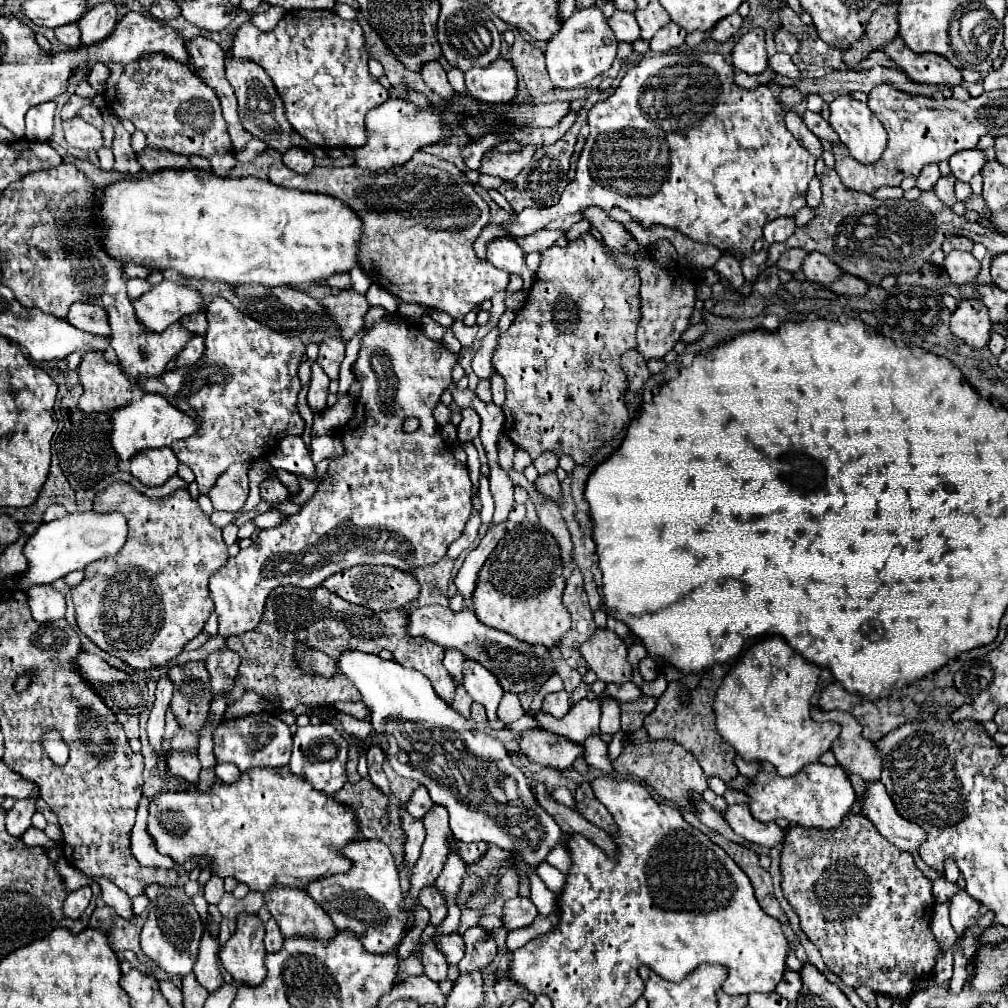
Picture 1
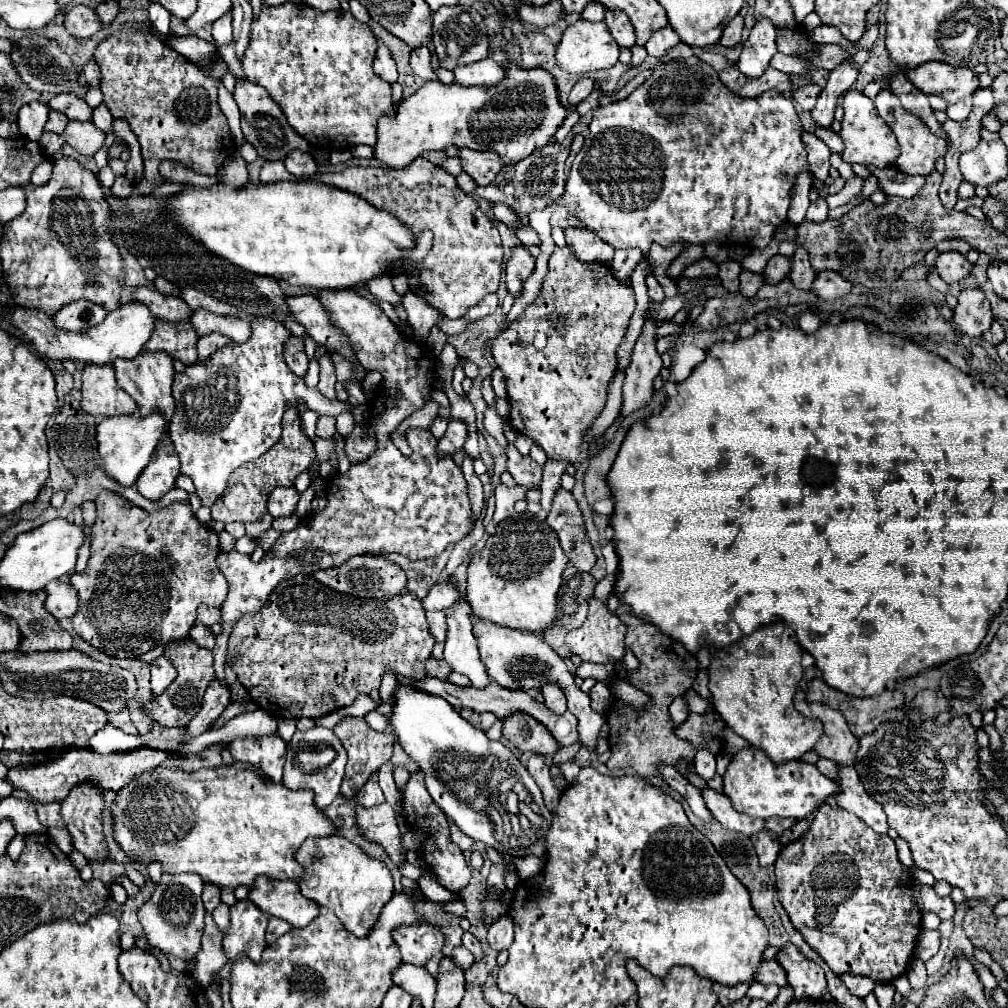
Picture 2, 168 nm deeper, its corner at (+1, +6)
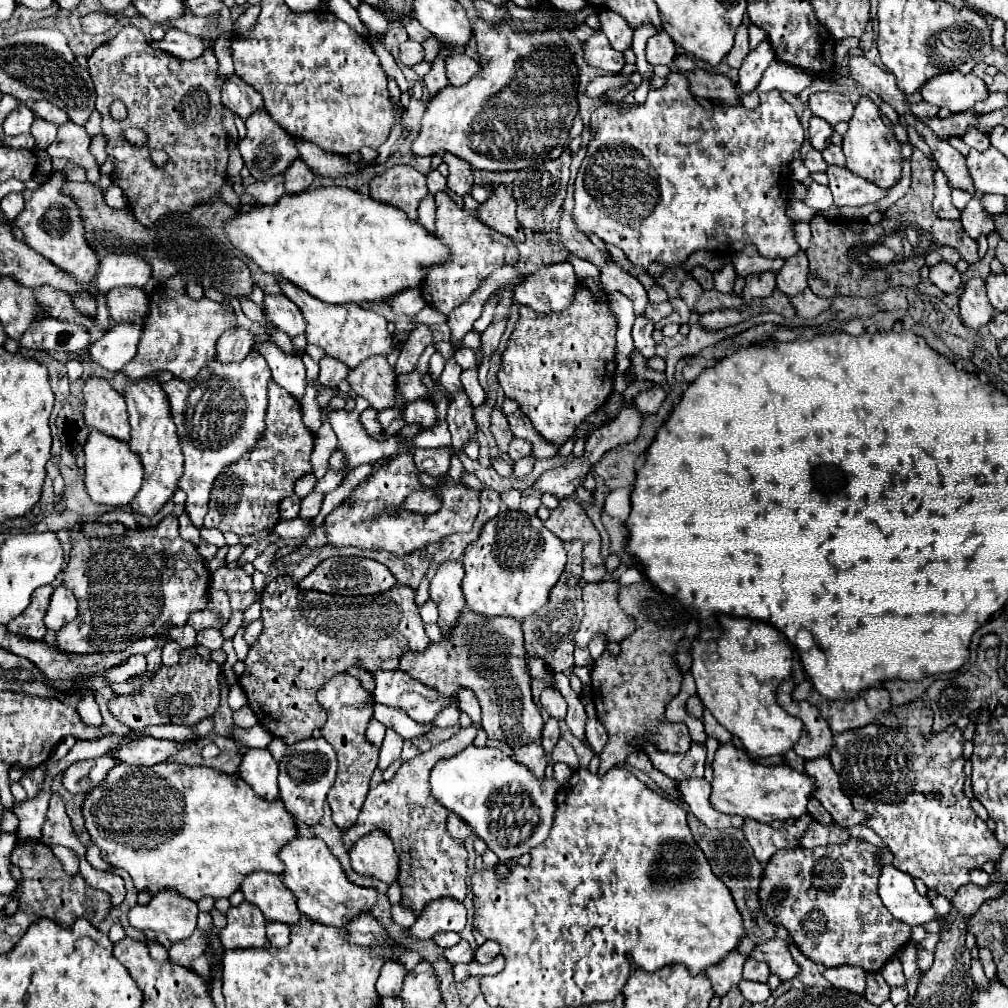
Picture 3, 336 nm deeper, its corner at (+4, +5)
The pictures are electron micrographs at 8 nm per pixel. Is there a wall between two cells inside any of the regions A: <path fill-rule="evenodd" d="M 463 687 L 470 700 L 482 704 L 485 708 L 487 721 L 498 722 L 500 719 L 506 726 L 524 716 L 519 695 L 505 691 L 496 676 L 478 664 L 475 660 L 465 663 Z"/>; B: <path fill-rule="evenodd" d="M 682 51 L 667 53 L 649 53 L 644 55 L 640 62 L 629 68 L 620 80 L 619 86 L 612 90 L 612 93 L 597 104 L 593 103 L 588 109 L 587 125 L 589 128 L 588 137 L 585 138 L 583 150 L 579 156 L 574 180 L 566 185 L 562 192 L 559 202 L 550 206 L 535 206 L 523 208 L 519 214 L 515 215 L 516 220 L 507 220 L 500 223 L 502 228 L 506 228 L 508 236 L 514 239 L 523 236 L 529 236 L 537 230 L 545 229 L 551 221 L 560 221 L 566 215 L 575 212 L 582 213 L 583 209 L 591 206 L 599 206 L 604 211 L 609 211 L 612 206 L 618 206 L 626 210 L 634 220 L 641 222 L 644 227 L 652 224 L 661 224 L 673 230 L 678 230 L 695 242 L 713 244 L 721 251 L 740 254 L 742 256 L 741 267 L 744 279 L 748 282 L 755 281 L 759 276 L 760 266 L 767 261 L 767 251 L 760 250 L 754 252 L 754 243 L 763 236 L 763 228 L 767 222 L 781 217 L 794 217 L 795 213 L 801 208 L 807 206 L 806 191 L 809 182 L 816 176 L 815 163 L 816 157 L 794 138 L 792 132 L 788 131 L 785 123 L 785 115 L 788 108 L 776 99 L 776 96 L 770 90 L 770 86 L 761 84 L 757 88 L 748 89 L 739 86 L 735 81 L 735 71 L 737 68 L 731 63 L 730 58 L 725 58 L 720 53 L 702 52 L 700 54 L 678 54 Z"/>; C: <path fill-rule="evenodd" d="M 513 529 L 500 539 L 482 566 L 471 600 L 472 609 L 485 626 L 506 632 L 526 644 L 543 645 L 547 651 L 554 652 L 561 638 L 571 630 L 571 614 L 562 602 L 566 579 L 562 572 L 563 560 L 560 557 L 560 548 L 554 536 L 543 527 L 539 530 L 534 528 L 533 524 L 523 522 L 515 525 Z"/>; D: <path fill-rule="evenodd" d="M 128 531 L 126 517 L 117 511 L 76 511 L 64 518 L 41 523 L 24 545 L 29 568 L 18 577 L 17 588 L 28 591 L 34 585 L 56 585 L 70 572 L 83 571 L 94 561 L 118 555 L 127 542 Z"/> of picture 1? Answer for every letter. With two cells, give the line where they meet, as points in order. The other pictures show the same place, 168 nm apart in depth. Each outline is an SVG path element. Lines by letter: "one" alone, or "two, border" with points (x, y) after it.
A: two, border (505, 691), (496, 706), (496, 714), (499, 718)
B: one
C: one
D: one

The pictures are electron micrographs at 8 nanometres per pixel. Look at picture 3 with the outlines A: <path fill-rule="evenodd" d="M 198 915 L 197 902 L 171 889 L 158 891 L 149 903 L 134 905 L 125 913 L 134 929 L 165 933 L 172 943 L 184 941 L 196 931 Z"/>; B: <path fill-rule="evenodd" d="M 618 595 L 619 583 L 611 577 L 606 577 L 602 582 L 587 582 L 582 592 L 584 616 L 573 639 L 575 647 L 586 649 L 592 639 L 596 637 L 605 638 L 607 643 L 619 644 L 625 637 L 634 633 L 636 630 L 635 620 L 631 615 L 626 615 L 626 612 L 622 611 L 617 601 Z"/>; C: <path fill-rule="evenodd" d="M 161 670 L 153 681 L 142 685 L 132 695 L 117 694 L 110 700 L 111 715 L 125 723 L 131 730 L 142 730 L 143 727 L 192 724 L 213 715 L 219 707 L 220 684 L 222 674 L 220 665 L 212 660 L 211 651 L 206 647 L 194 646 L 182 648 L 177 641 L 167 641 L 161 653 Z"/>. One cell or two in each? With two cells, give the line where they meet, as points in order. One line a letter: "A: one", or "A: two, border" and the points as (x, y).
A: one
B: one
C: two, border (183, 648), (179, 652), (179, 660), (175, 664), (163, 666)

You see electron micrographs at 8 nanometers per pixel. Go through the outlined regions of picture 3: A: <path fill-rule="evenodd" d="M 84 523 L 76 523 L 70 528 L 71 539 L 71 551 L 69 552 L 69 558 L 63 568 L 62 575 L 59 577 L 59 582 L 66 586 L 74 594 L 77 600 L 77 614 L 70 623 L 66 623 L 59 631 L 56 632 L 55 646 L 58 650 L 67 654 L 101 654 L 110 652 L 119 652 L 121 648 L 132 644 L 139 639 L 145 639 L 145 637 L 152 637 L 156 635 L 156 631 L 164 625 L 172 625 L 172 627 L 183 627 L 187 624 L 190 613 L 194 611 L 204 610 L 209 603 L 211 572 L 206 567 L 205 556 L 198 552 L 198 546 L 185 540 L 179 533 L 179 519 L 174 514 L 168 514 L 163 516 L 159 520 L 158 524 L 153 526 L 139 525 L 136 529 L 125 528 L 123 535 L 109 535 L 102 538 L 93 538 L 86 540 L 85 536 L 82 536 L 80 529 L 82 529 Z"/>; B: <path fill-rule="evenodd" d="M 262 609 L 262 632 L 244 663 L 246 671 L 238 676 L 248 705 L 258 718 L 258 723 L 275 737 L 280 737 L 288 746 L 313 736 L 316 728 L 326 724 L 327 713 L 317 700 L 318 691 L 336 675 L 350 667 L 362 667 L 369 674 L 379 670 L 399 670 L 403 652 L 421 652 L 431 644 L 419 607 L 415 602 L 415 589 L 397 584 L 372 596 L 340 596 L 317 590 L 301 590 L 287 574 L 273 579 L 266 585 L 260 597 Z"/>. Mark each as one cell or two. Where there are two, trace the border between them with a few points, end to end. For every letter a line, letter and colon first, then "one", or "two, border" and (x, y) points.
A: one
B: one

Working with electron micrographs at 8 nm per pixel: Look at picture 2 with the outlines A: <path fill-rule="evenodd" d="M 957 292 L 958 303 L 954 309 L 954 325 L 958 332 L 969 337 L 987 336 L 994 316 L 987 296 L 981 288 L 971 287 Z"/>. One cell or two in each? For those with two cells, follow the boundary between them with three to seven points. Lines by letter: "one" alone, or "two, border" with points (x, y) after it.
A: one

